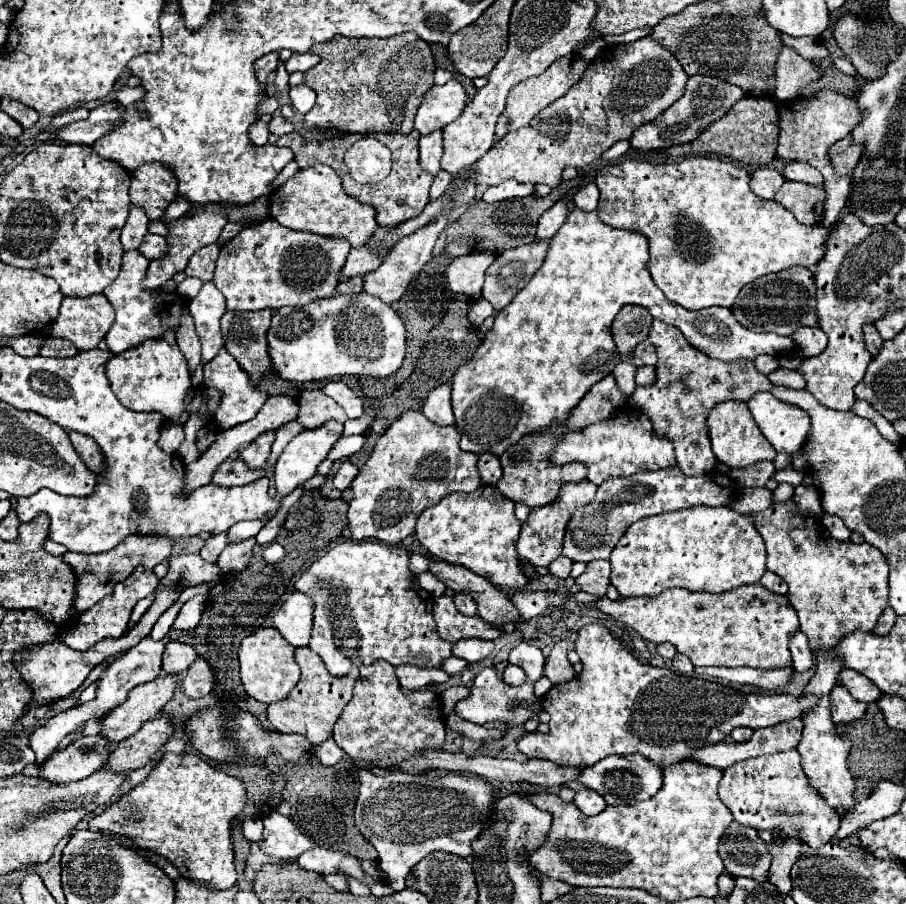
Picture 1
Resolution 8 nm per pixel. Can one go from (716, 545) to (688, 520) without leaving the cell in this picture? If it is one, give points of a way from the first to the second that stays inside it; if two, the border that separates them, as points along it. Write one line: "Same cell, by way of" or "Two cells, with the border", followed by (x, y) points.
Same cell, by way of (707, 529)

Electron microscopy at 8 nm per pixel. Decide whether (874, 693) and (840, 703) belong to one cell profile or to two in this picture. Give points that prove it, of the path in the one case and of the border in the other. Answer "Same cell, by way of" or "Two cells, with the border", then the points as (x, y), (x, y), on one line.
Two cells, with the border (838, 682), (842, 683), (856, 700), (859, 700), (860, 702), (867, 704)

